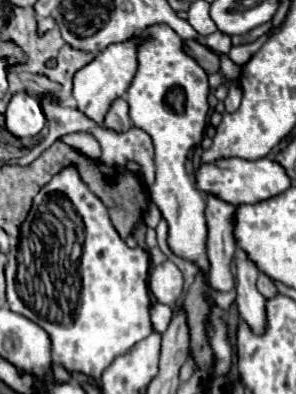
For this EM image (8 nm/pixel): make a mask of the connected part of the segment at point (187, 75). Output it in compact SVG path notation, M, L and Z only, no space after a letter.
M154 24L140 32L148 36L146 44L138 50L138 72L126 92L130 104L130 118L136 128L150 134L154 142L156 182L150 188L150 198L158 206L162 218L168 222L168 246L170 250L196 264L208 284L208 226L206 226L206 200L196 190L194 182L186 174L184 160L188 152L200 144L208 116L208 74L204 68L182 50L182 38L166 24Z

